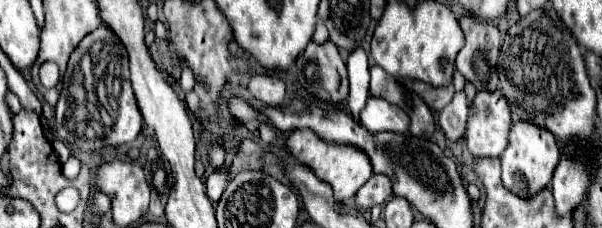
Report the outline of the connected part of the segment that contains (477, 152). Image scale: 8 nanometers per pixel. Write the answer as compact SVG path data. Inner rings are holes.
M478 92L466 126L466 144L474 158L498 158L508 146L510 108L498 92Z

